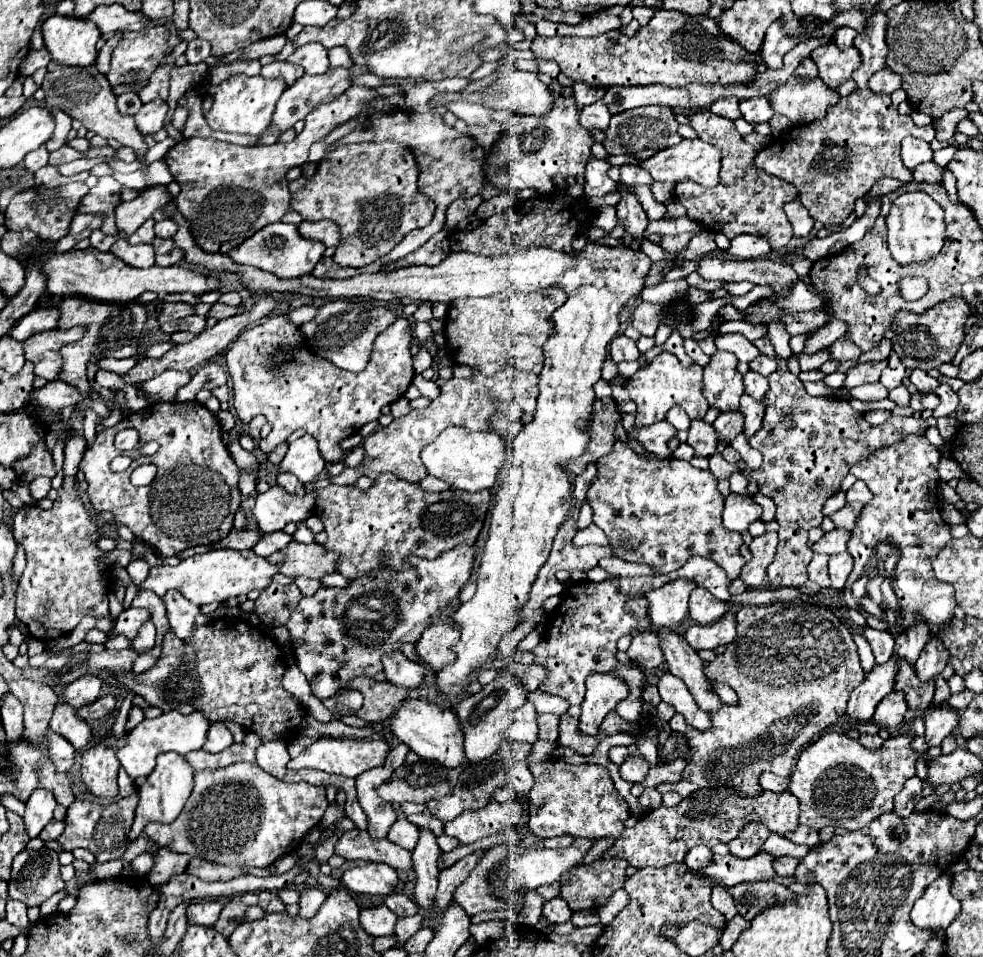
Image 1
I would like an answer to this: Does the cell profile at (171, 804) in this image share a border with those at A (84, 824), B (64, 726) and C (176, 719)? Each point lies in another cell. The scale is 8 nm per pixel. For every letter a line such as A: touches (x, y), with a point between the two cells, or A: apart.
A: touches (133, 816)
B: apart
C: touches (163, 753)

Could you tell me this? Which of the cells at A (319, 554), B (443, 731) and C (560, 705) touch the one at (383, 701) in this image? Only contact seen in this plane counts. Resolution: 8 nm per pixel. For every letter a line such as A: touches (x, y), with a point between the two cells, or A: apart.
A: apart
B: touches (398, 707)
C: apart

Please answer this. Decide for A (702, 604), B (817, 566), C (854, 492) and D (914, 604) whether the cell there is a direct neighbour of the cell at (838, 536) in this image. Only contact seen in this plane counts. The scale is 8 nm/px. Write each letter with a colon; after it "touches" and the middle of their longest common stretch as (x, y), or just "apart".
A: apart
B: touches (822, 553)
C: apart
D: touches (848, 541)

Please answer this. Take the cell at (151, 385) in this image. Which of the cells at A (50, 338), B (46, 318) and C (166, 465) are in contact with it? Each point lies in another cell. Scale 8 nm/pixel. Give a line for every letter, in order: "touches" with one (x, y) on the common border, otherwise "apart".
A: apart
B: apart
C: touches (165, 401)

